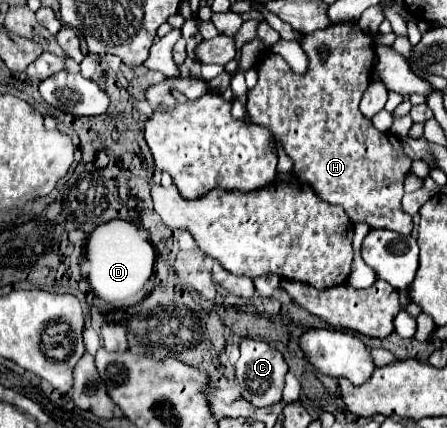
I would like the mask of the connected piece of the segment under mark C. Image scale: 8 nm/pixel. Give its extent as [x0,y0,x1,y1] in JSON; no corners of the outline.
[236,339,288,407]

